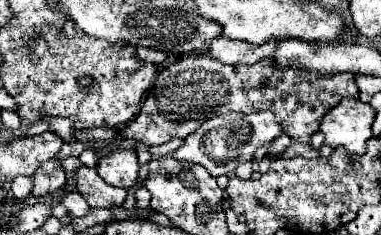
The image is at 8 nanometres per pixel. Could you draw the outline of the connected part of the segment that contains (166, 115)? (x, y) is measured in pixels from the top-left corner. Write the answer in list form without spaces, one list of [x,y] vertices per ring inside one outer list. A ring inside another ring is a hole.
[[[187,56],[171,66],[165,66],[157,74],[141,112],[125,126],[125,130],[119,132],[119,136],[157,146],[171,138],[187,138],[205,118],[225,112],[271,110],[273,114],[279,114],[277,118],[281,118],[285,134],[309,144],[309,136],[319,130],[319,120],[327,114],[327,110],[331,110],[331,102],[339,102],[345,96],[359,98],[353,82],[351,74],[325,76],[273,70],[273,62],[269,62],[269,58],[261,58],[253,66],[225,66],[221,62],[213,62],[209,56]],[[343,86],[351,86],[351,90]]]

